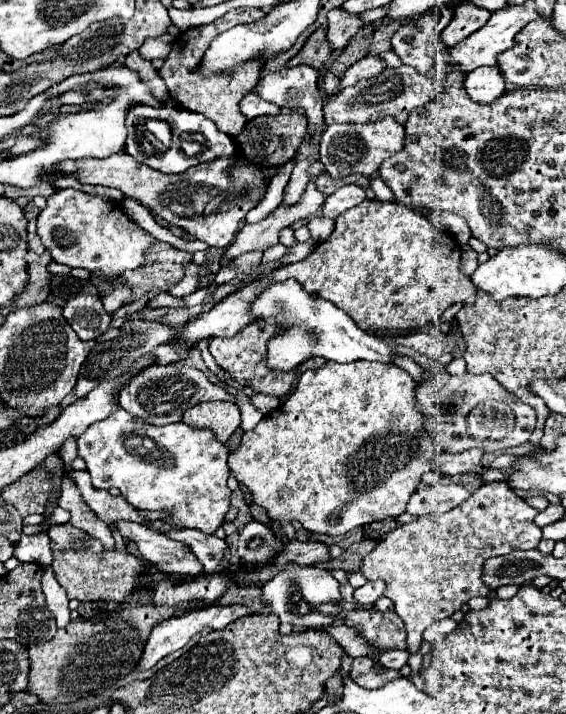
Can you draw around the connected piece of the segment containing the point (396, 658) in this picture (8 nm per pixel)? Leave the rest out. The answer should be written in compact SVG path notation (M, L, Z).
M388 649L384 653L380 653L380 659L378 663L382 663L384 667L388 669L400 669L402 665L406 665L406 659L408 659L408 651L398 651L398 649Z

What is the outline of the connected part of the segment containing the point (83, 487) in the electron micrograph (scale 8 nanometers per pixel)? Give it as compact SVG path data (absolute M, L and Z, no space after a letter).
M68 471L66 477L78 487L82 499L86 501L86 505L106 523L114 523L114 521L136 521L136 523L144 523L146 519L138 515L138 511L124 499L124 497L112 497L106 489L96 489L90 483L90 475L88 471Z

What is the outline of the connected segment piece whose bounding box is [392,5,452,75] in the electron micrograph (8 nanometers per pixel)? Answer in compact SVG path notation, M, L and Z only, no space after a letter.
M450 5L434 7L434 11L414 17L412 23L402 25L392 35L394 53L402 59L402 63L418 69L420 75L428 75L434 65L434 55L448 49L440 39L440 31L450 23L450 19Z

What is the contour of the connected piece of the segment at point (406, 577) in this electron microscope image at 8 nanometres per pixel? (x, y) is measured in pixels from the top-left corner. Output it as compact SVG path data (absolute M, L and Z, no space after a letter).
M504 481L486 483L478 487L478 491L468 499L468 503L462 503L454 511L448 511L442 515L428 513L424 517L418 517L414 523L408 523L390 531L386 539L380 541L370 555L366 555L362 563L362 573L368 579L386 581L386 587L388 587L386 597L394 601L398 617L406 623L410 653L416 653L420 649L420 637L424 629L428 629L440 619L450 617L464 603L468 603L468 599L488 595L490 589L486 589L480 579L484 559L510 553L512 549L534 549L540 543L542 531L534 523L536 513L538 511L530 507L524 499L520 499L508 483Z

